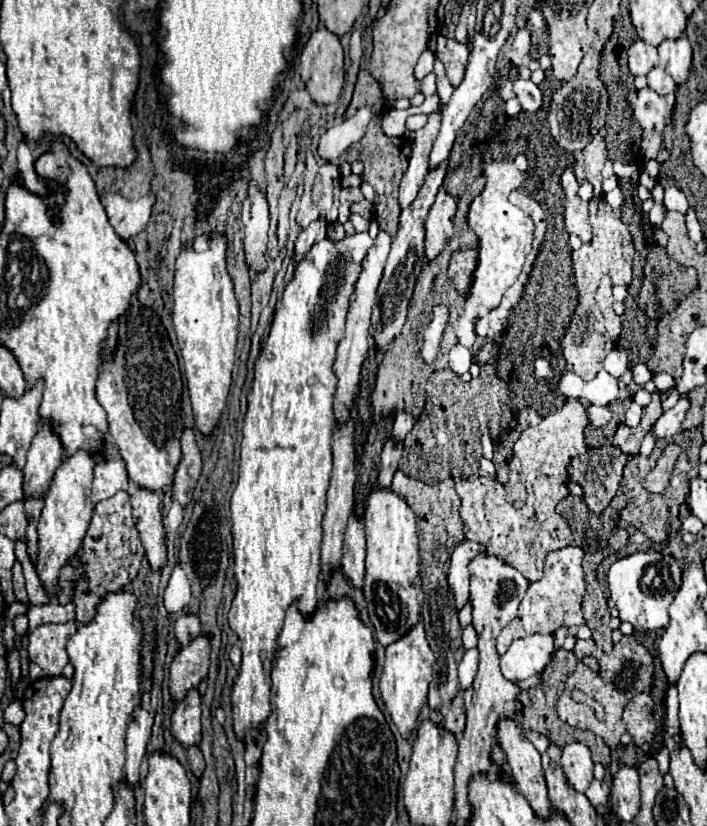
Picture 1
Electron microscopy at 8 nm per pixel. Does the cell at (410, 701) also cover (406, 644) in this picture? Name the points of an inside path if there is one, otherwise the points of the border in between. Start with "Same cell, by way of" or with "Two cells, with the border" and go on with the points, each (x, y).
Same cell, by way of (407, 673)

